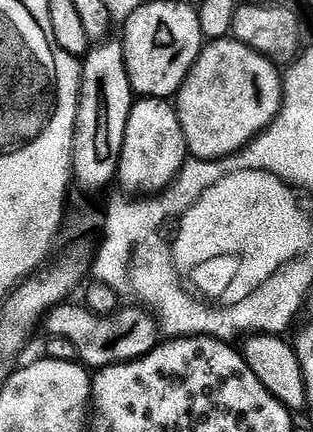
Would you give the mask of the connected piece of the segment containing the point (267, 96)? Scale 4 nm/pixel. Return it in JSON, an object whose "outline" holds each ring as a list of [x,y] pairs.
{"outline":[[[235,37],[208,42],[200,51],[198,60],[190,68],[186,80],[175,95],[176,115],[182,124],[188,153],[196,160],[228,158],[244,149],[257,134],[263,134],[280,113],[282,101],[282,74],[275,62],[263,58],[257,50],[236,41]]]}

